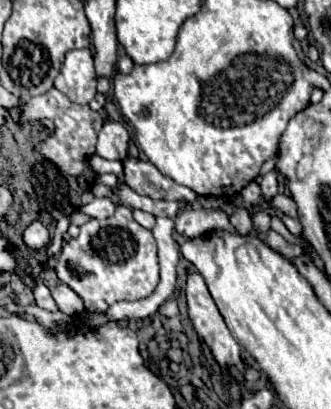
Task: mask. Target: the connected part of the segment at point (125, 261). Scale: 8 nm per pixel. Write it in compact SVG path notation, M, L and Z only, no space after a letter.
M122 204L110 218L82 224L78 238L64 244L54 270L60 282L70 286L92 312L106 312L122 300L142 300L154 292L160 280L154 236L134 220L132 208Z

